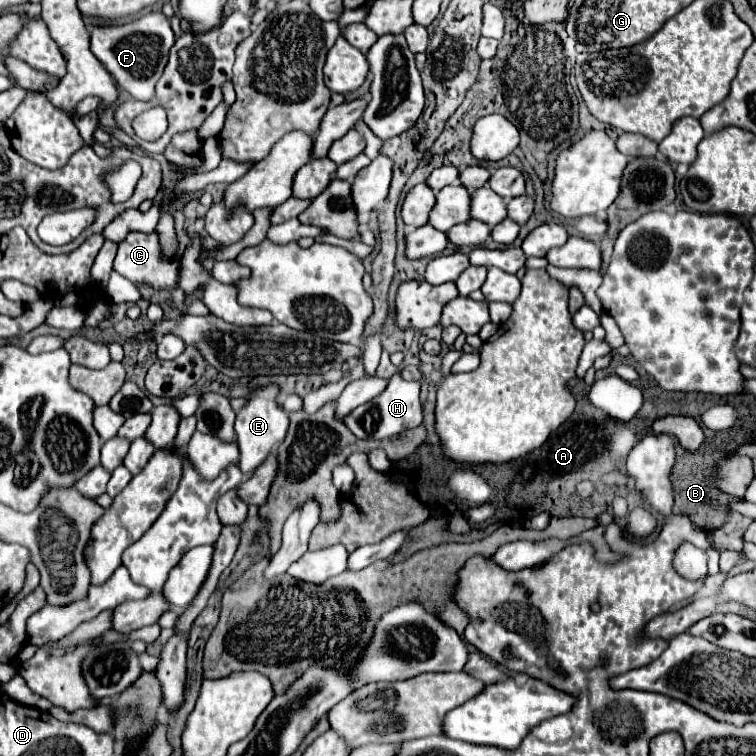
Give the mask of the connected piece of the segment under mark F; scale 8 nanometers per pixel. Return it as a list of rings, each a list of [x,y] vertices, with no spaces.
[[[149,11],[143,17],[125,23],[121,27],[95,27],[91,31],[91,51],[105,65],[105,69],[113,75],[117,85],[125,89],[133,99],[147,101],[155,91],[155,83],[159,81],[169,49],[173,47],[173,31],[167,17],[161,11]]]

